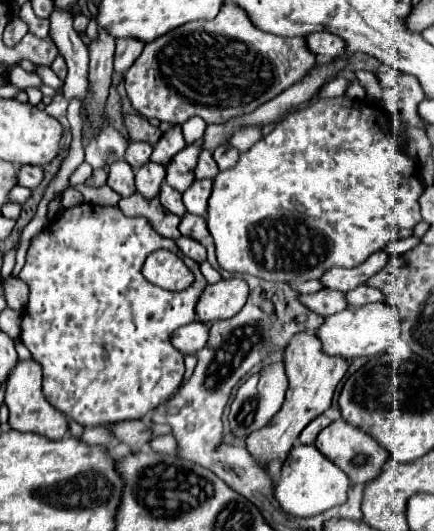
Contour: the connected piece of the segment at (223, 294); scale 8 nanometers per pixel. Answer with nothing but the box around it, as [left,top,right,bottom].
[197,277,249,323]

